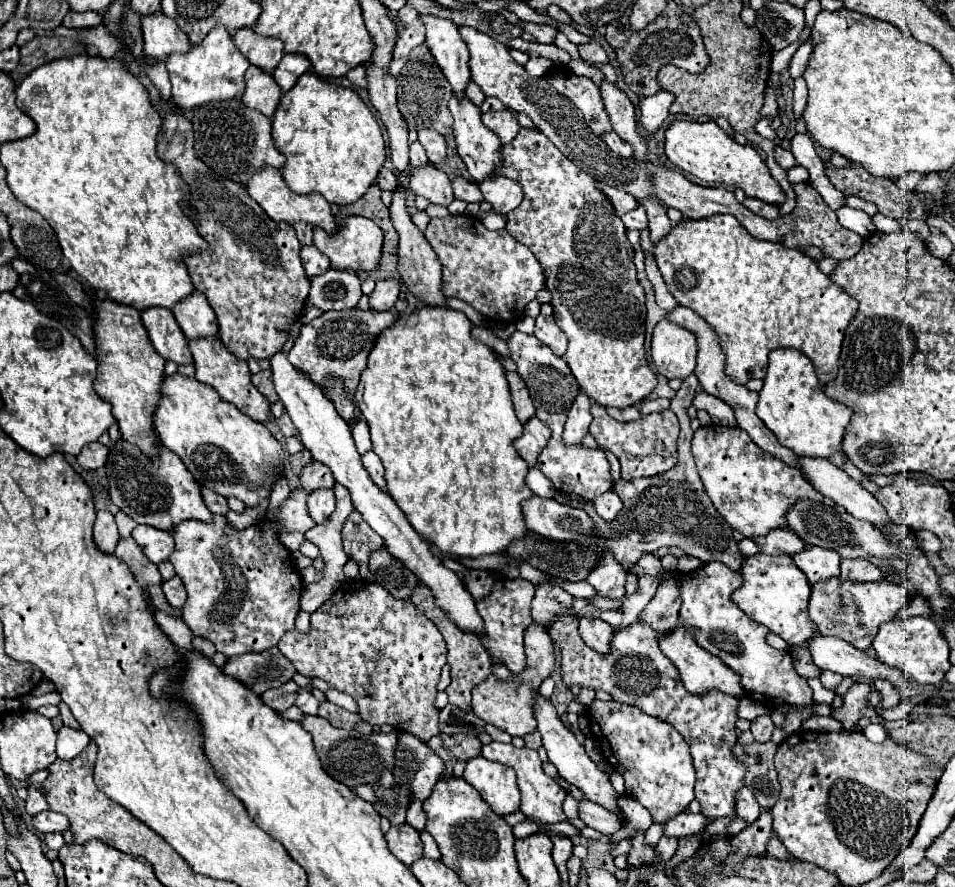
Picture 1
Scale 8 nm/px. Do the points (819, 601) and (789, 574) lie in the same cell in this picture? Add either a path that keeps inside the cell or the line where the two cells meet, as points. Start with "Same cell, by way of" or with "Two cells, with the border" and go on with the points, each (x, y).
Two cells, with the border (811, 585), (811, 596), (809, 599), (808, 614), (810, 620), (815, 624), (817, 633)

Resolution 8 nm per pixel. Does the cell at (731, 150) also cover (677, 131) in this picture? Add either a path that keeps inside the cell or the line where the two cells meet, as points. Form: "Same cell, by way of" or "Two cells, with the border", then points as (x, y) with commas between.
Same cell, by way of (702, 146)

